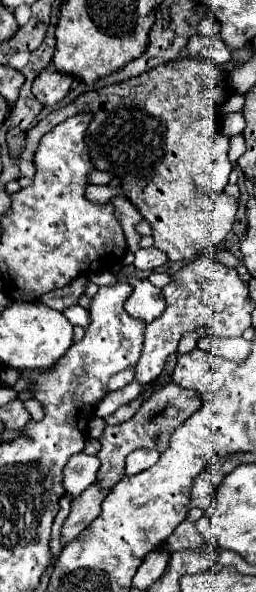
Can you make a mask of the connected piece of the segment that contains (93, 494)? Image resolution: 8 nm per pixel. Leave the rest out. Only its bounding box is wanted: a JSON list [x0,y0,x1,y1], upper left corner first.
[61,483,105,541]

